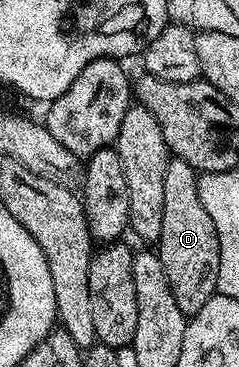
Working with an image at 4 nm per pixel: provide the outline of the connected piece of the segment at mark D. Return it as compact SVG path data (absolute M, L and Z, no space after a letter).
M171 157L165 169L165 214L161 216L161 237L157 244L157 254L165 277L169 281L169 289L173 289L173 301L177 301L177 309L188 317L197 313L197 309L205 306L205 301L213 297L219 290L219 266L221 265L221 249L217 229L213 225L213 217L205 213L205 205L201 205L199 196L199 175L195 168L185 161Z

